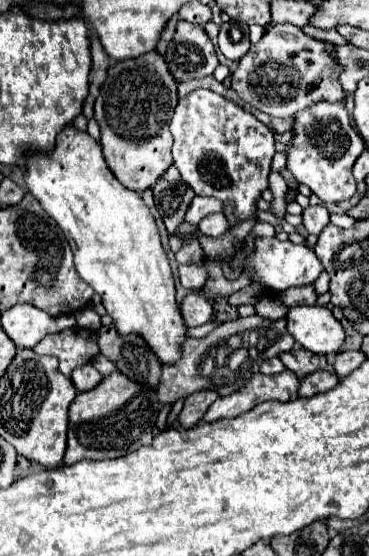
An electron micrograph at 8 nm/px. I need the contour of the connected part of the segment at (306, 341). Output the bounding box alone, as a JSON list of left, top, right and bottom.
[287,305,345,355]

